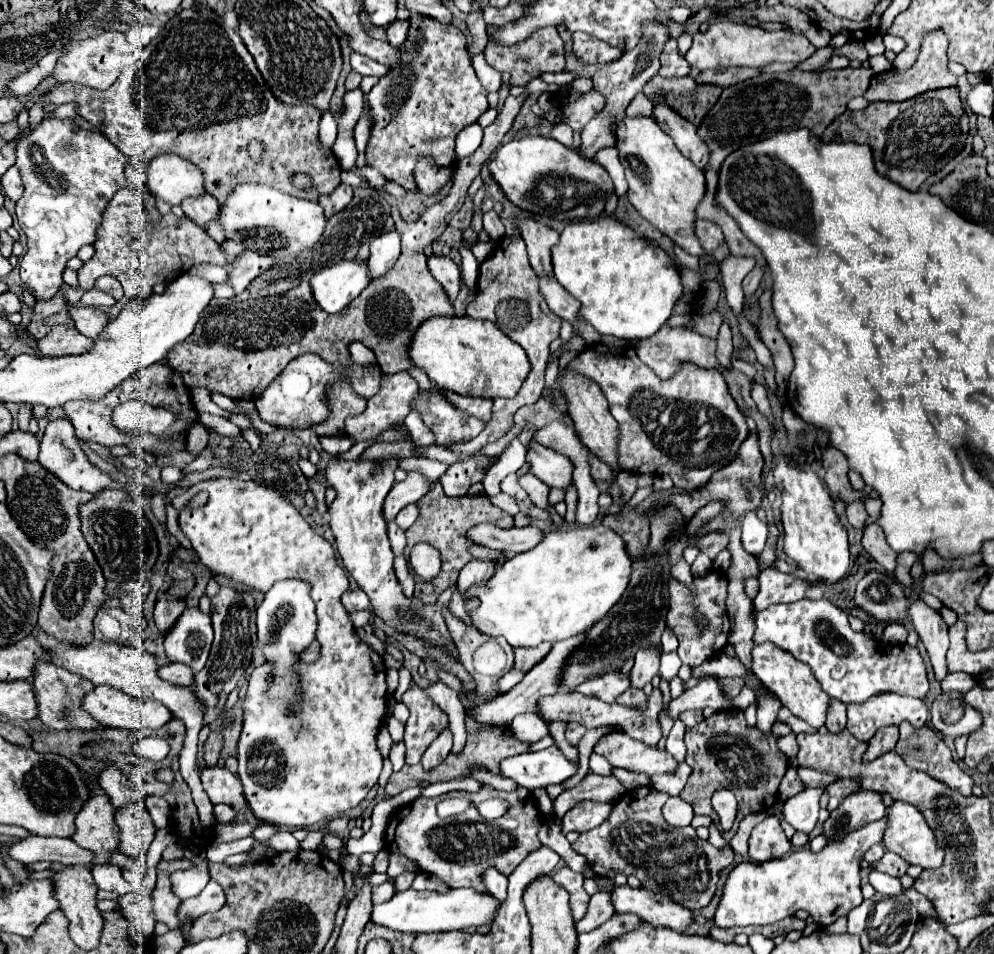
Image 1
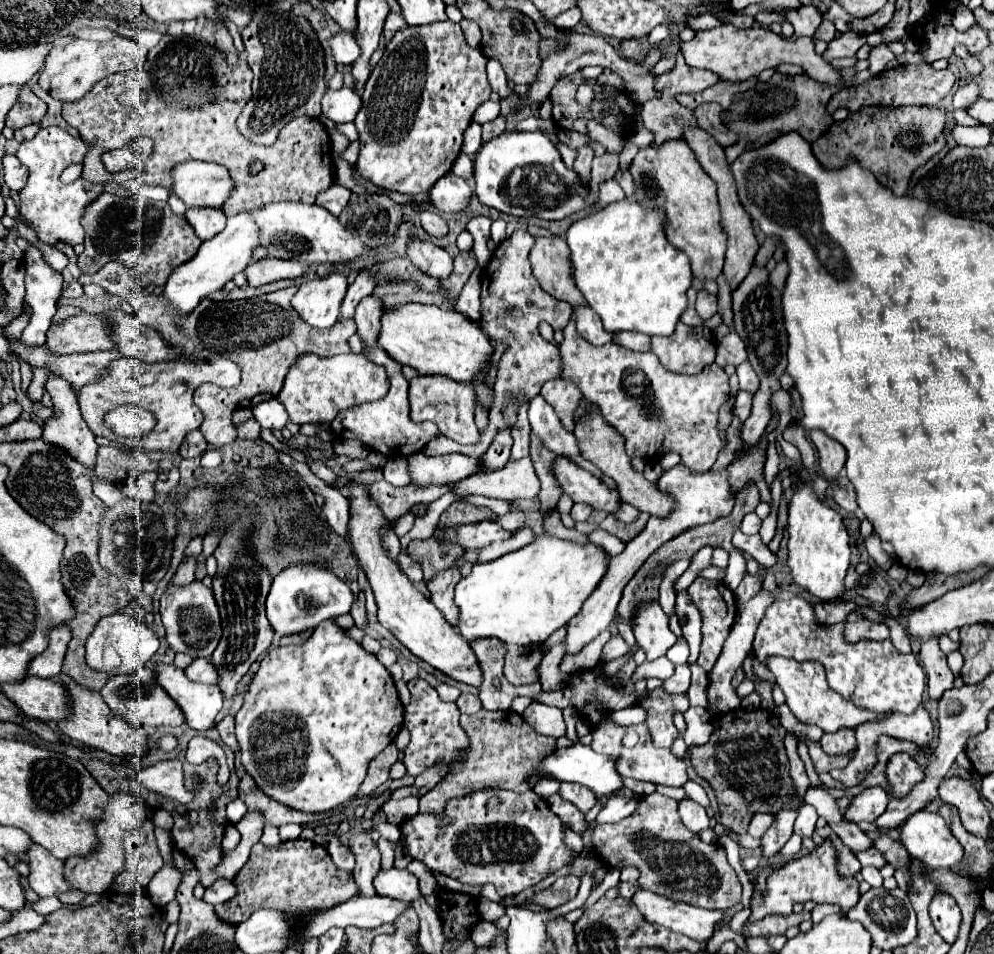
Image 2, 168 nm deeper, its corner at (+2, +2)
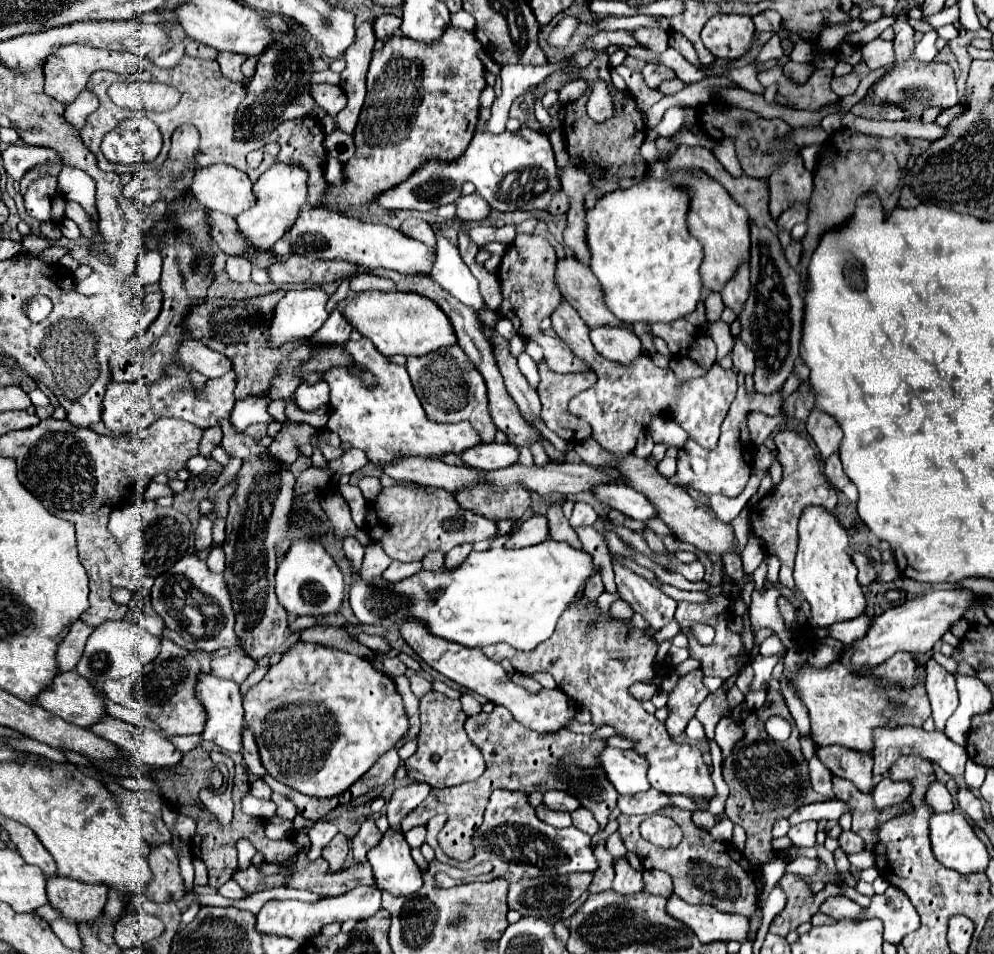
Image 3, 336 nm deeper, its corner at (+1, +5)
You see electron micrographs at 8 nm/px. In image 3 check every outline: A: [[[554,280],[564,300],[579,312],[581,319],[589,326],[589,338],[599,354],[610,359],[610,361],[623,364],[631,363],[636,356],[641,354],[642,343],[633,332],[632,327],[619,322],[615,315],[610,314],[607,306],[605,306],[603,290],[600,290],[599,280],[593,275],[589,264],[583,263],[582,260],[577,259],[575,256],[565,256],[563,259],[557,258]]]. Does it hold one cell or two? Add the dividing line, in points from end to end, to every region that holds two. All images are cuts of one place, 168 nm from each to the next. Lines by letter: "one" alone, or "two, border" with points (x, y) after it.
A: two, border (626, 325), (613, 326), (608, 323), (602, 323), (590, 328)

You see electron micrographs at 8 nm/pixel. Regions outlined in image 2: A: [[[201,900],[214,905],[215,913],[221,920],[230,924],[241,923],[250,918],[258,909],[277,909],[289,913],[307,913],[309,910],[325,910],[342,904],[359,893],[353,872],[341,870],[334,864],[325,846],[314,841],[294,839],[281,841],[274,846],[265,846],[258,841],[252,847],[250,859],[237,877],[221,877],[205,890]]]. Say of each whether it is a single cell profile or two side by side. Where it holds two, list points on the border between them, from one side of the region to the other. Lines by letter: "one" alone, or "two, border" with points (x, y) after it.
A: two, border (235, 877), (234, 886), (236, 891), (233, 896), (214, 905)

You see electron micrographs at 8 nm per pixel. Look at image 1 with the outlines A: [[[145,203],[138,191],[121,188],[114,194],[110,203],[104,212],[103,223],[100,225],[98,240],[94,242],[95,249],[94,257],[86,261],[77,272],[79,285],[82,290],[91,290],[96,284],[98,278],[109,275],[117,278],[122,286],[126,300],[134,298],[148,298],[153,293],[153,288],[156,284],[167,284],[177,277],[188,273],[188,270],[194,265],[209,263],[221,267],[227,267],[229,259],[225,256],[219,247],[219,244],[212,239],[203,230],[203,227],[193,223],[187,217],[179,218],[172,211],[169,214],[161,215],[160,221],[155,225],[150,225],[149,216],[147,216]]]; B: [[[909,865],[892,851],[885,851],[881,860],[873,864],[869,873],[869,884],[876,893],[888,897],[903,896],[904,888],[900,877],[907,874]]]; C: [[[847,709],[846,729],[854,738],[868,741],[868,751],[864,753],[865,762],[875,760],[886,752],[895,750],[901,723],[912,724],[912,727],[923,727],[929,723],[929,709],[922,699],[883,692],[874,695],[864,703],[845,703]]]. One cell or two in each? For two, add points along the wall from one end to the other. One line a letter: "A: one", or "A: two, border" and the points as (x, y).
A: one
B: two, border (872, 870), (875, 869), (899, 878)
C: two, border (898, 725), (889, 724), (880, 727), (871, 736), (869, 741)

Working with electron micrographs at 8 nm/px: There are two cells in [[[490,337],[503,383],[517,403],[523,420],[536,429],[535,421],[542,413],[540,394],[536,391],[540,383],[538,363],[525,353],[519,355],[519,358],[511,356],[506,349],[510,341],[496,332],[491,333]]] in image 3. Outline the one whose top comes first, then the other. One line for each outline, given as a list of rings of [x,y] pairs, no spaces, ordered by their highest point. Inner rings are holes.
[[[496,332],[491,333],[490,337],[499,371],[504,380],[503,383],[505,383],[511,398],[517,403],[523,420],[533,429],[536,429],[535,421],[539,419],[542,413],[540,394],[533,387],[530,387],[529,382],[519,370],[517,358],[511,356],[506,349],[510,341]]]
[[[525,353],[519,355],[517,362],[519,365],[519,370],[521,370],[521,373],[523,373],[523,376],[525,376],[525,379],[529,382],[530,387],[537,390],[540,383],[538,363],[535,363],[535,361],[533,361],[533,359]]]

